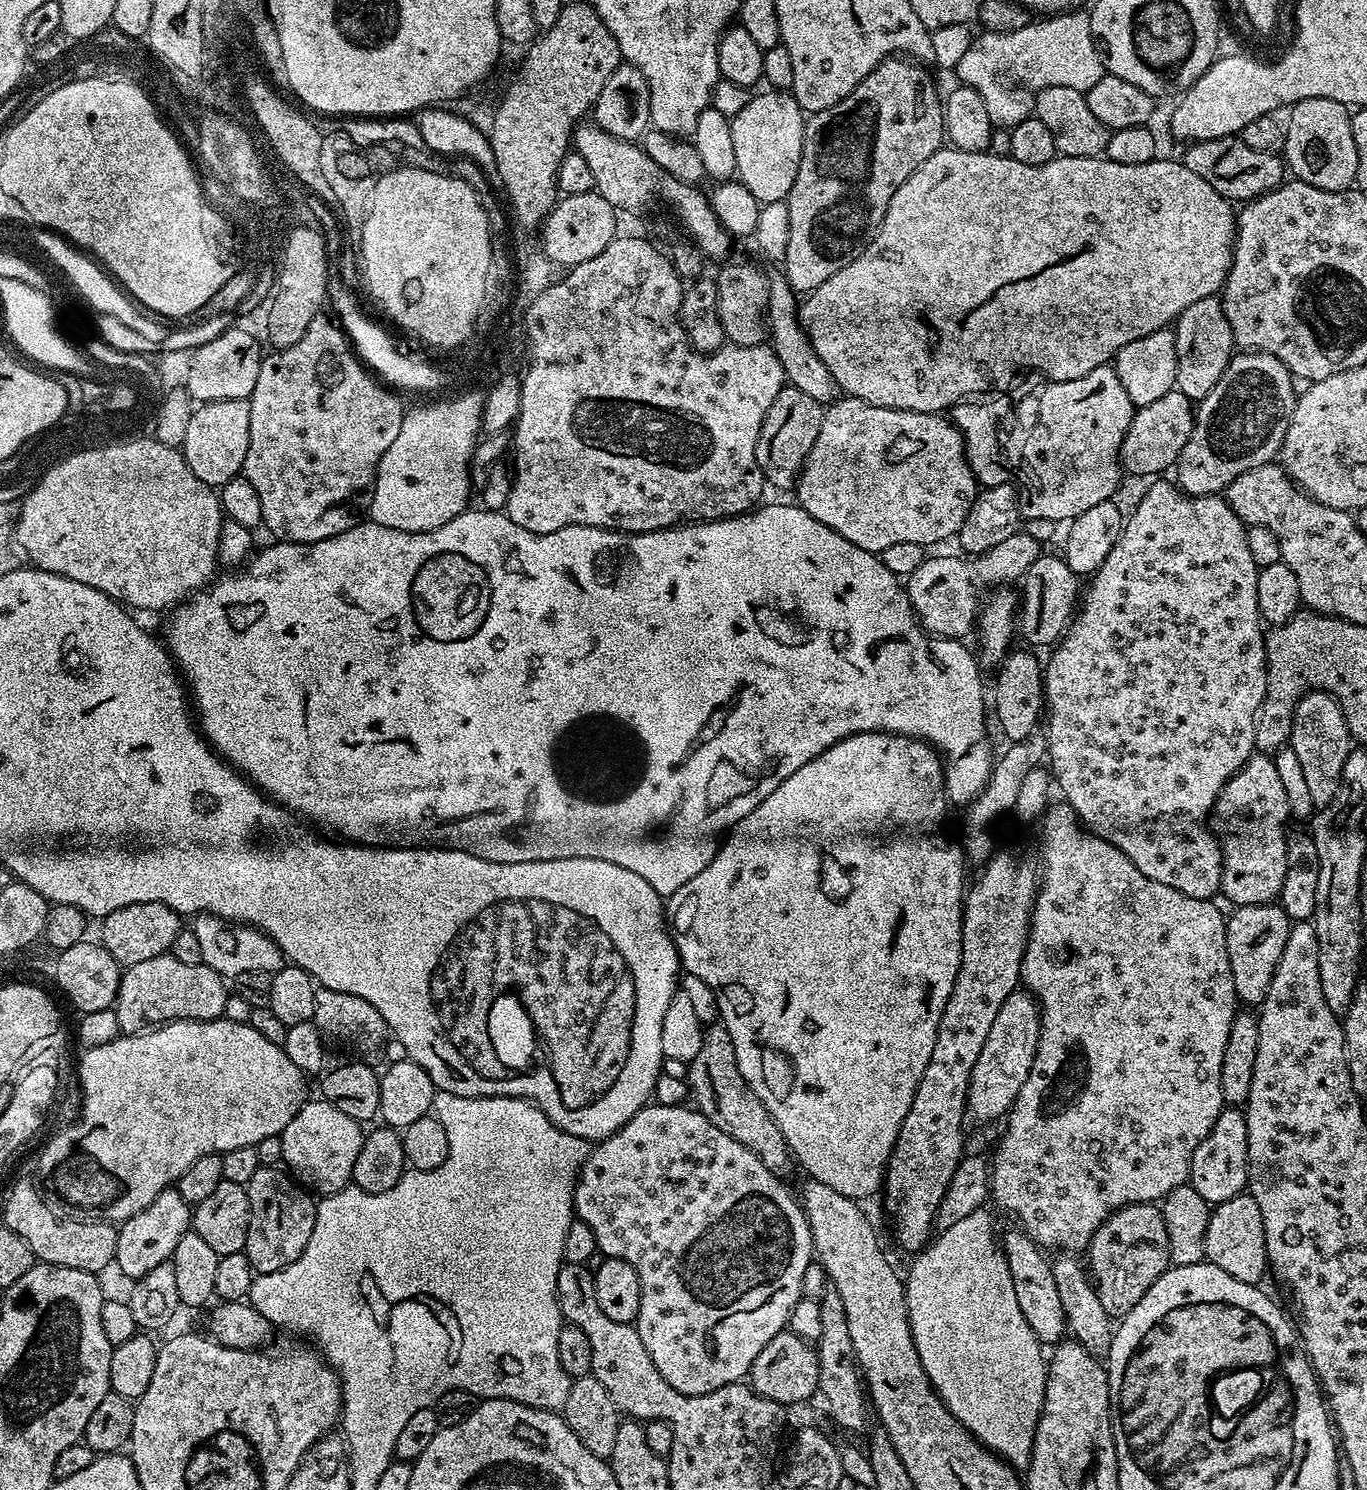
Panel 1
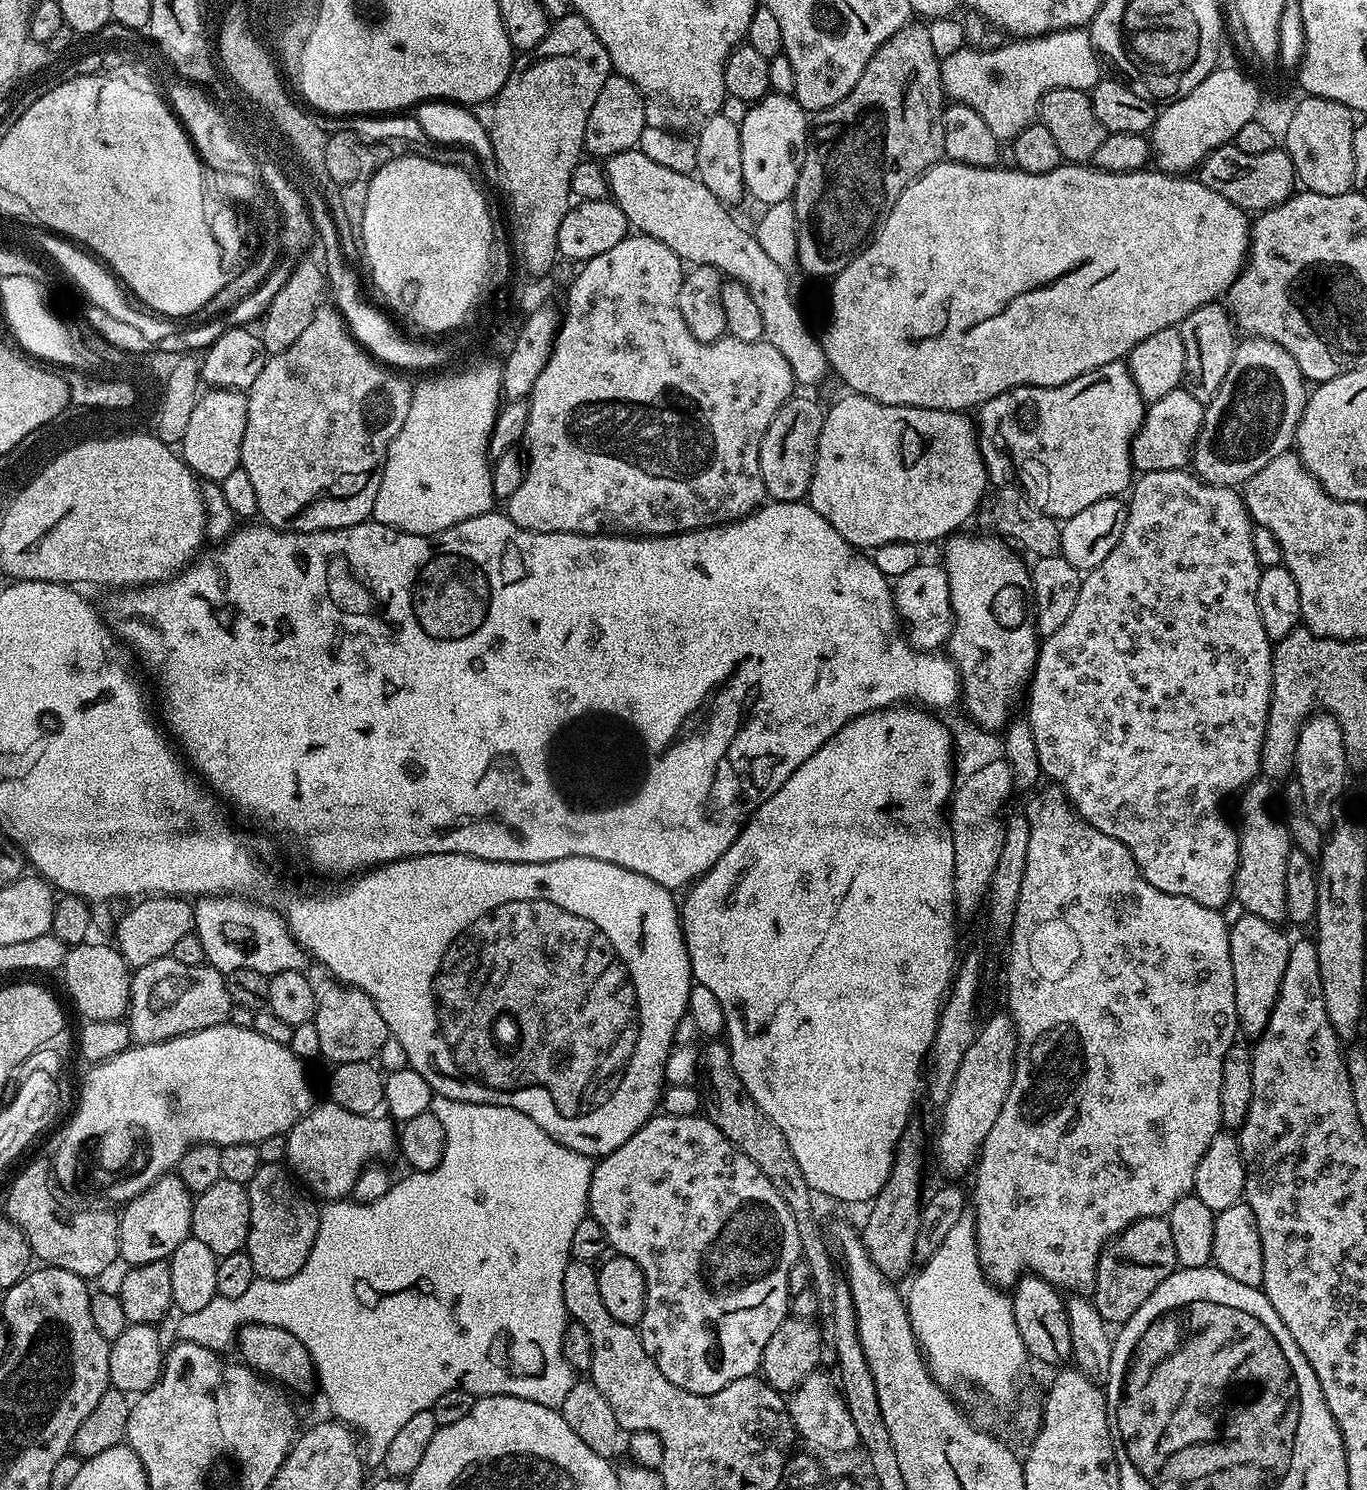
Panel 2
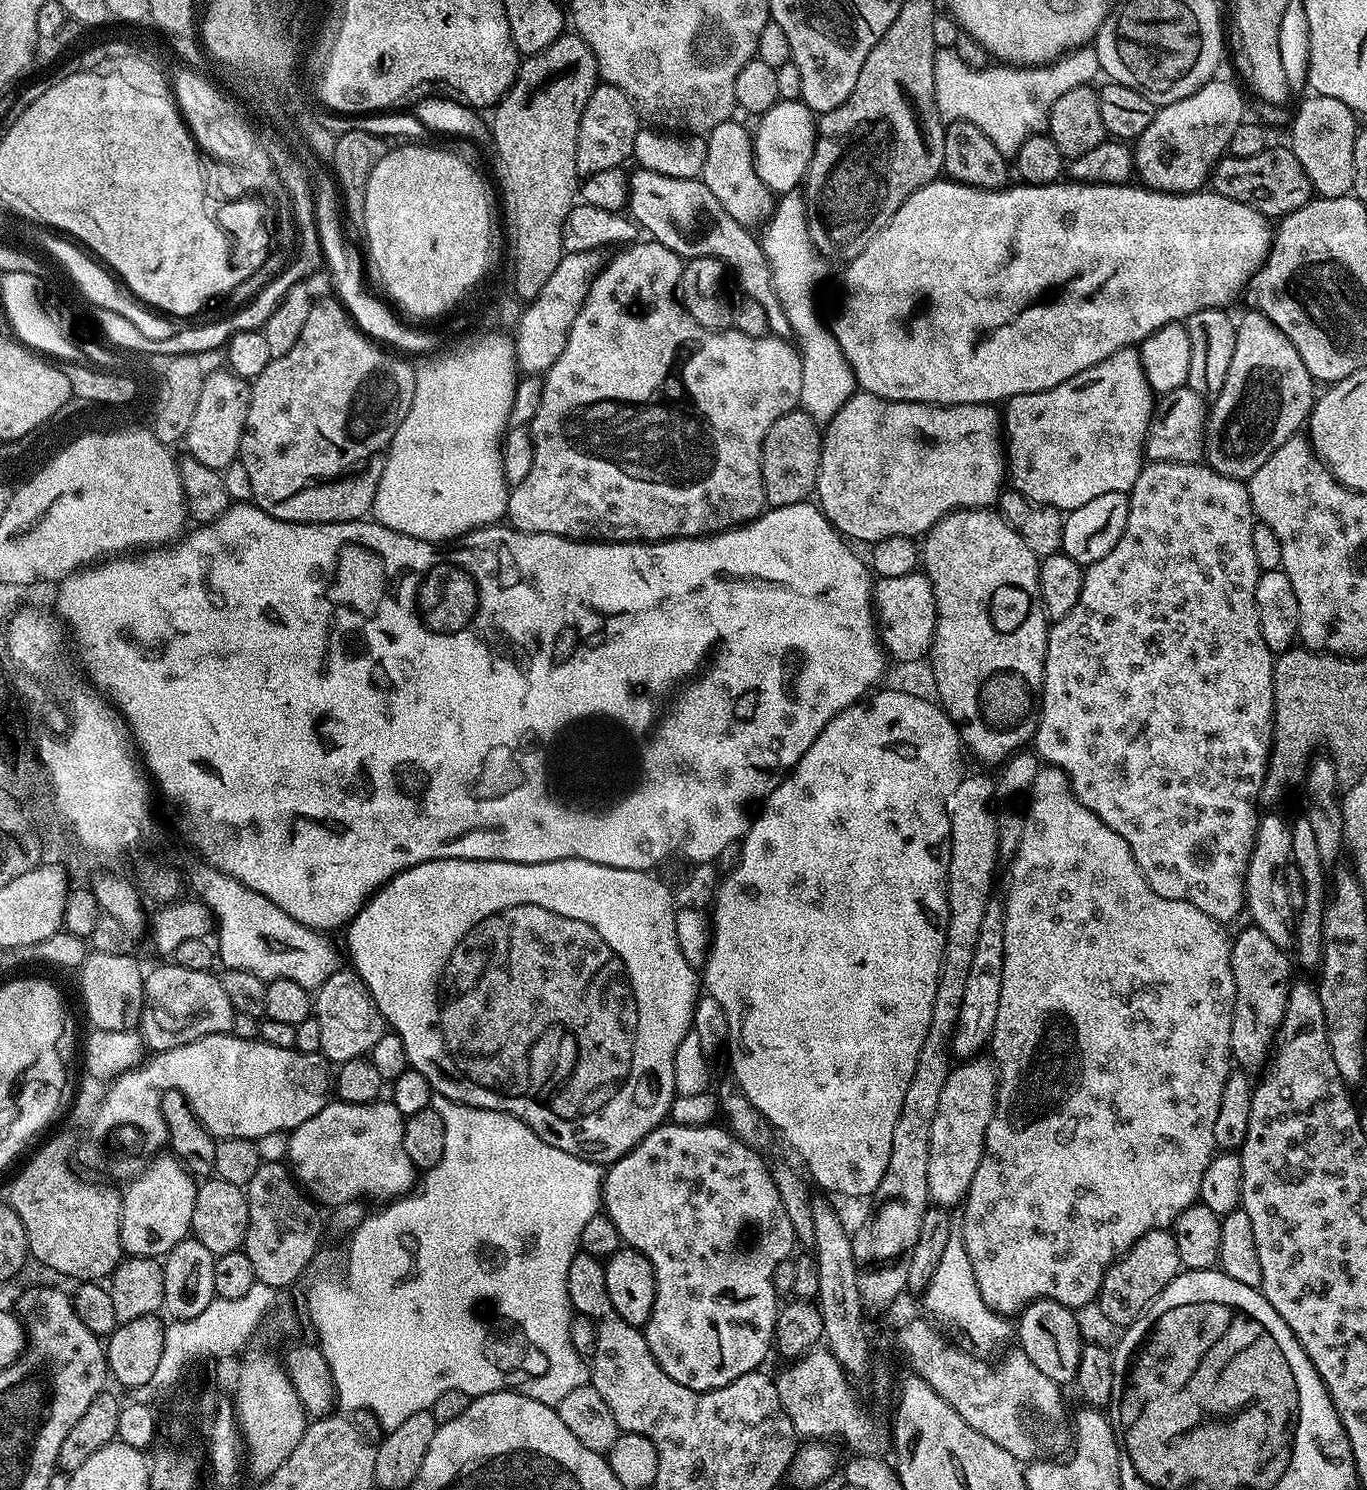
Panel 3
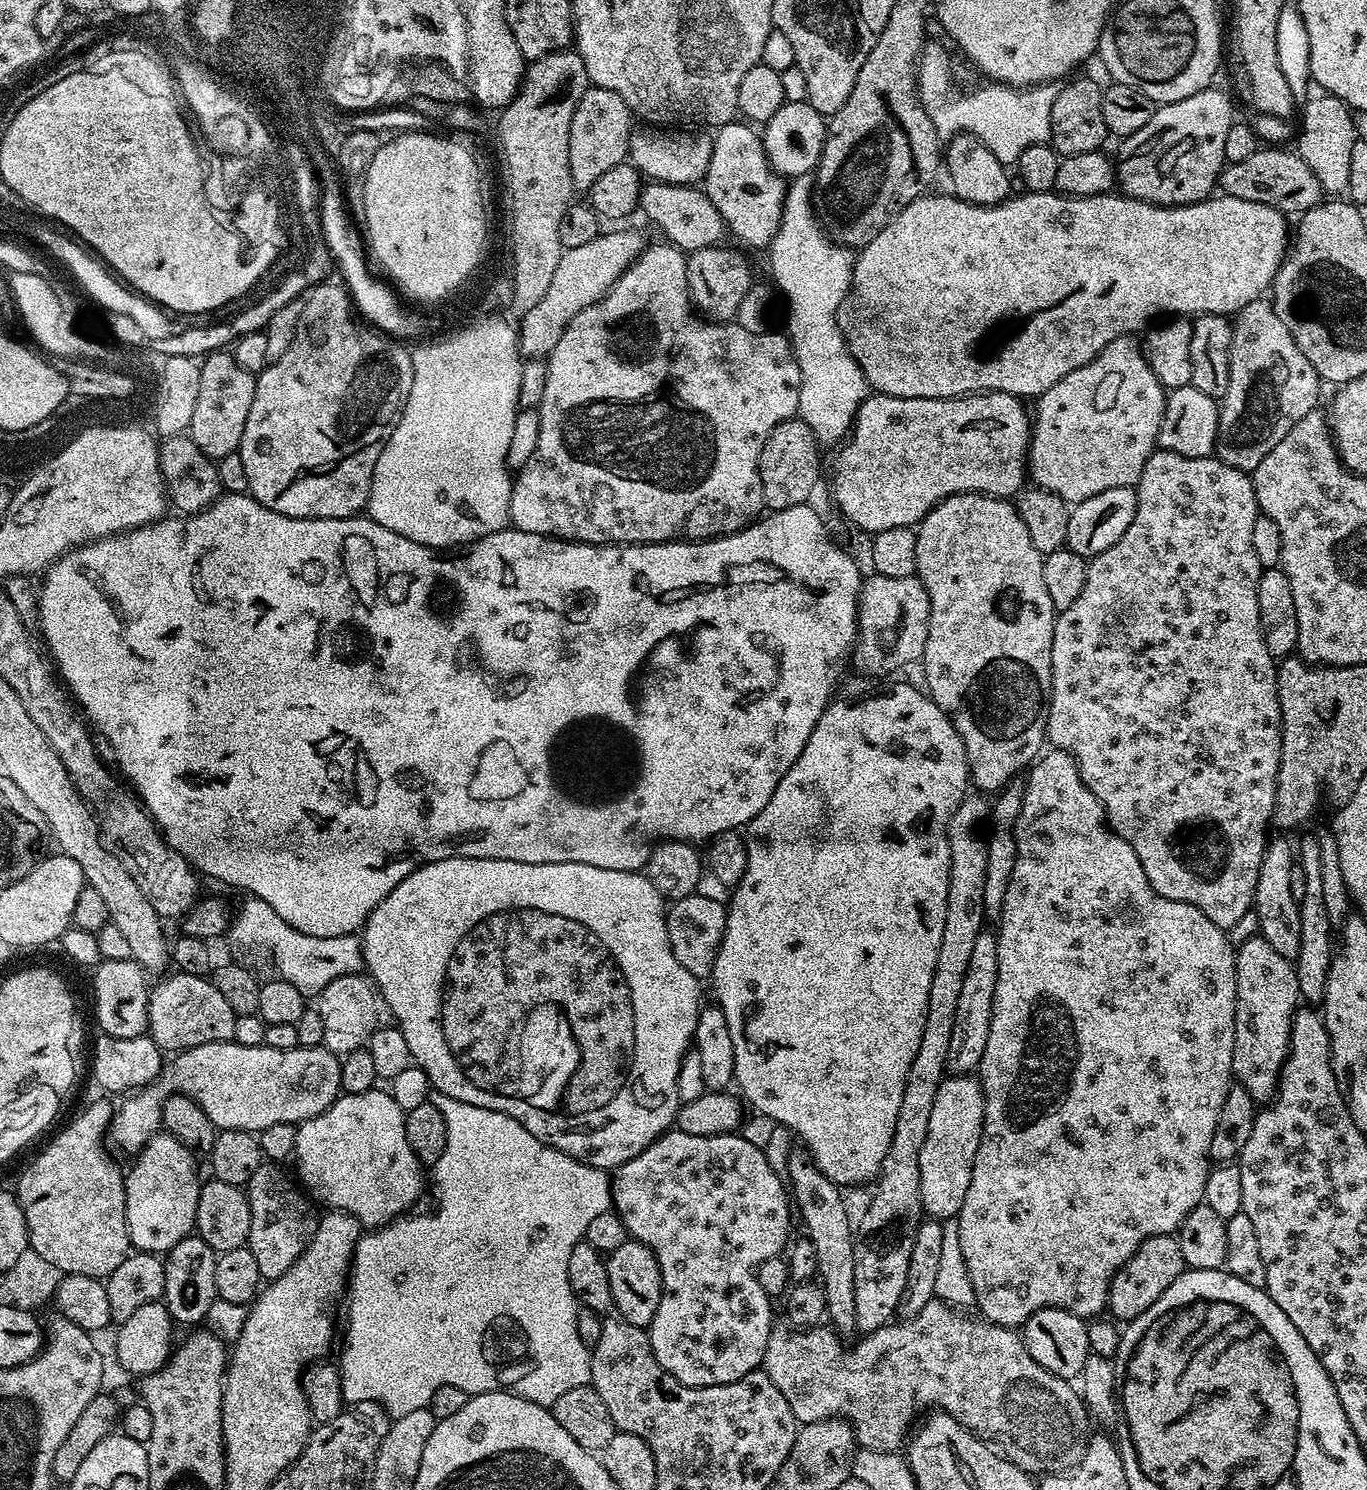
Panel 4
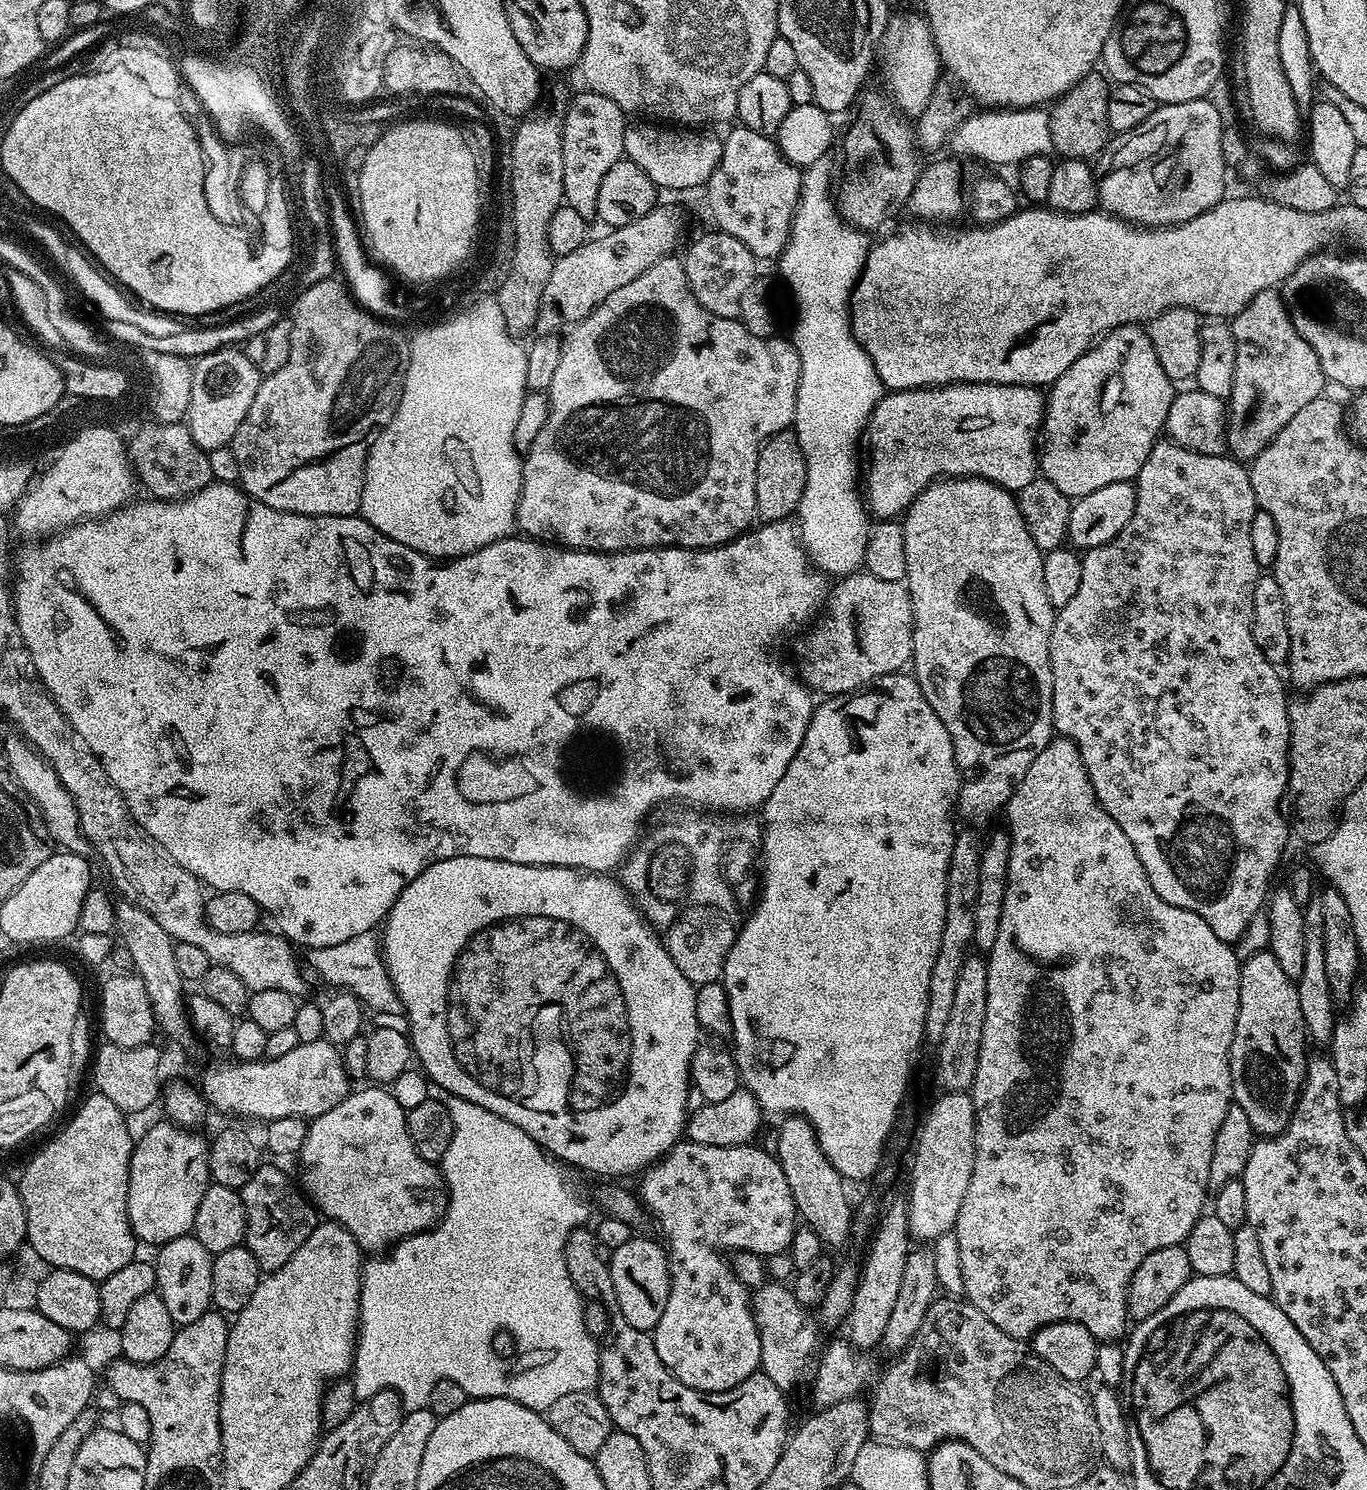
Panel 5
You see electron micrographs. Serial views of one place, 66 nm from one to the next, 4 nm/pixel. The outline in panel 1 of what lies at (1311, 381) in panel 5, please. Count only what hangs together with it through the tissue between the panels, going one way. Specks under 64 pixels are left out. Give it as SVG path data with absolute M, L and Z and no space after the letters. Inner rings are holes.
M1244 350L1233 355L1218 386L1195 409L1192 433L1175 469L1179 488L1188 496L1214 496L1223 493L1238 474L1273 463L1294 414L1295 386L1291 370L1269 352Z

